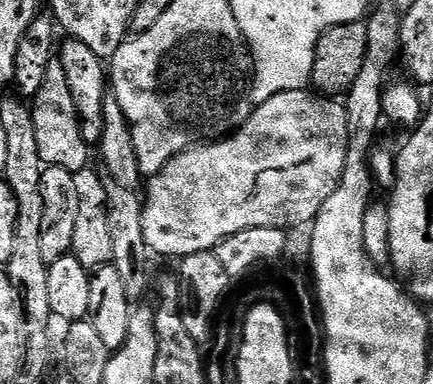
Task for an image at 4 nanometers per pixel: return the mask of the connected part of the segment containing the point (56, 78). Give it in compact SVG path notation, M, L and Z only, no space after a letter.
M59 60L50 62L47 77L43 79L43 88L31 100L35 144L39 144L39 156L45 166L58 166L74 172L86 169L90 165L90 143L83 140L79 132L79 116L75 100L71 100L71 87L67 84L67 72Z

